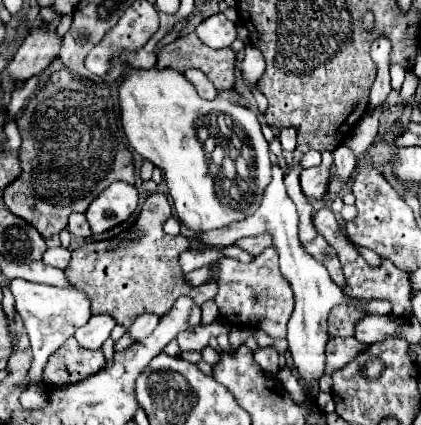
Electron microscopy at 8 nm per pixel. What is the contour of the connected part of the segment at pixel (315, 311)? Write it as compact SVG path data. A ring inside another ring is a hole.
M274 164L272 166L272 180L266 186L266 192L262 196L262 202L258 206L258 210L240 220L234 222L222 230L214 230L214 232L204 232L198 234L200 240L212 244L212 246L230 246L234 244L238 238L244 238L246 234L272 234L274 248L280 256L280 272L282 276L290 282L292 290L294 290L294 312L290 316L288 322L288 348L292 352L294 364L298 368L298 372L302 374L304 382L312 382L318 380L324 372L324 346L328 342L328 314L334 306L340 304L352 304L358 310L366 312L366 314L388 314L392 310L392 306L384 300L358 300L358 298L350 298L346 296L346 292L342 292L342 288L338 284L334 284L334 280L330 280L326 268L322 264L318 264L304 248L302 242L298 238L298 214L294 208L294 202L288 198L286 188L284 188L284 172Z

